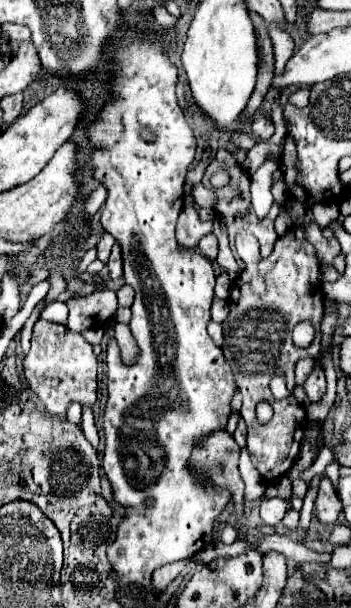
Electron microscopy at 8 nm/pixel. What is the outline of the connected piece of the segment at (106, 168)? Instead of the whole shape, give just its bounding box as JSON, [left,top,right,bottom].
[87,34,237,590]

